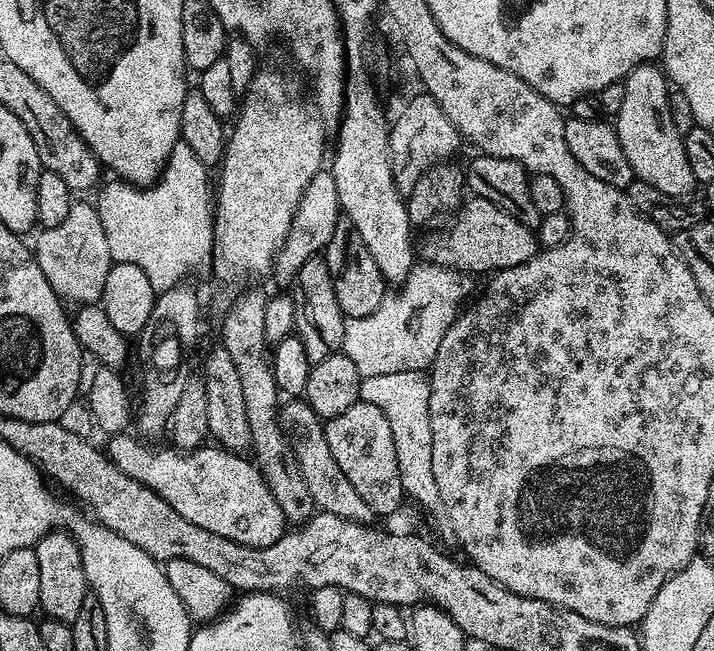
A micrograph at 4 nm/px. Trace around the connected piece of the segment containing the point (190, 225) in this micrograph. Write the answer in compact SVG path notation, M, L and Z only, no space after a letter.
M177 142L156 183L137 186L112 178L95 193L94 203L98 218L102 218L102 230L106 230L112 263L139 266L157 294L181 283L199 264L209 263L210 188L208 192L208 180L202 173L192 172L192 168L200 167L190 146Z

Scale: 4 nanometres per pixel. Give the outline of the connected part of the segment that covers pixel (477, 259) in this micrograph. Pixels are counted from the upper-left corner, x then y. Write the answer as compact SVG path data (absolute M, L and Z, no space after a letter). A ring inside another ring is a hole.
M481 196L465 199L460 211L449 224L452 225L448 232L425 238L422 254L425 261L446 268L457 268L459 272L492 274L502 268L522 266L522 262L530 262L530 258L538 251L533 229L522 226L518 218L510 218L506 210L498 210L494 202L486 202L486 198Z

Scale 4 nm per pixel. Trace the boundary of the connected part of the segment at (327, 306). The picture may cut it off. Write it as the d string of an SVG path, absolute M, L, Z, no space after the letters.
M323 255L311 256L296 271L294 283L296 285L290 289L296 311L294 334L302 342L302 350L306 350L306 358L310 358L310 362L314 365L322 362L322 358L341 351L346 317L338 306L338 294L334 294L334 282L328 269L328 261Z

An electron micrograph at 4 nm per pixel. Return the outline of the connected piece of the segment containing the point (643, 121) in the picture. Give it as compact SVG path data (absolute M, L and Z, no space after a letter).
M649 62L640 64L633 68L622 83L626 94L622 97L622 110L614 118L614 127L618 134L618 142L622 142L622 150L626 153L626 160L632 167L632 175L635 179L654 186L654 190L662 190L662 194L670 194L681 198L687 197L691 188L697 187L694 173L690 171L690 162L686 162L686 150L684 149L684 138L678 134L678 126L670 118L670 81L664 75L663 67Z

